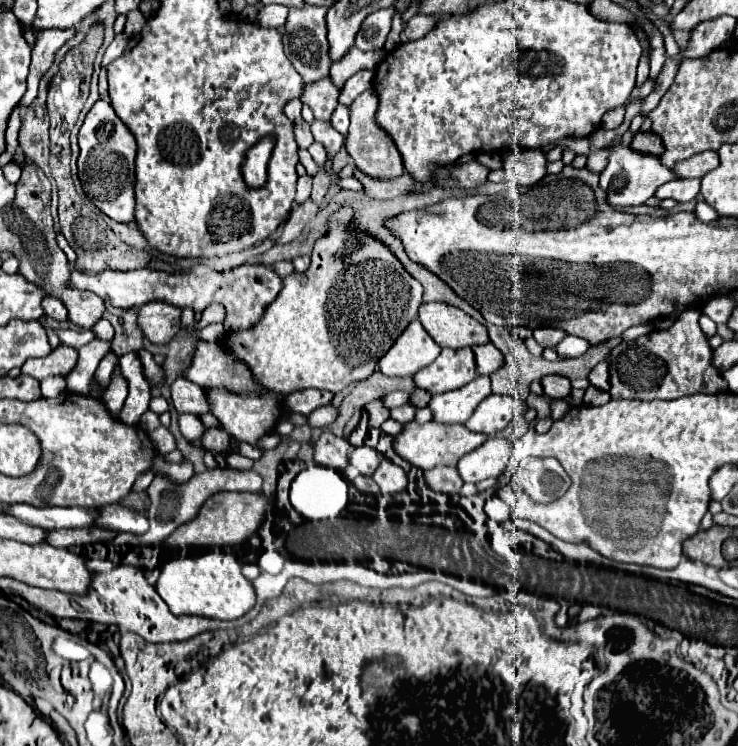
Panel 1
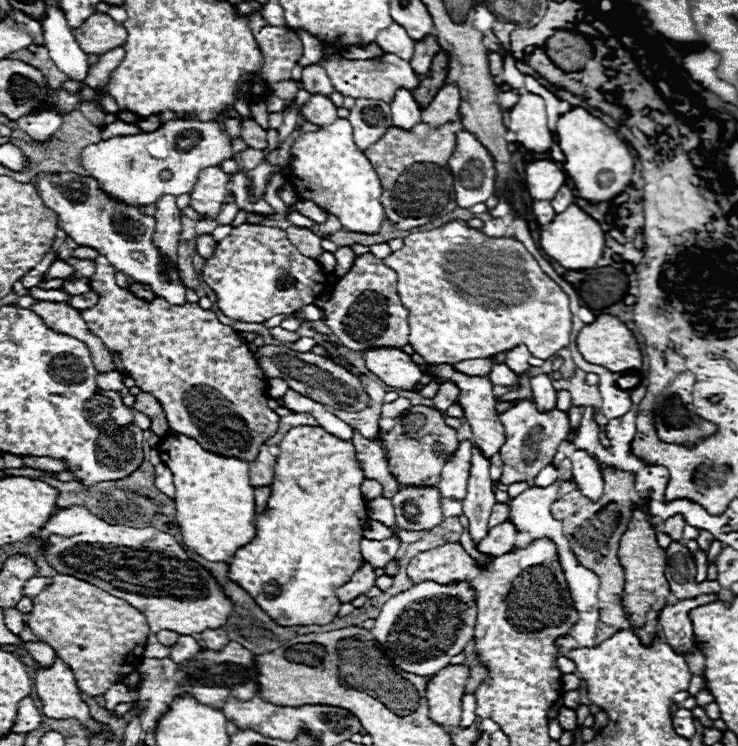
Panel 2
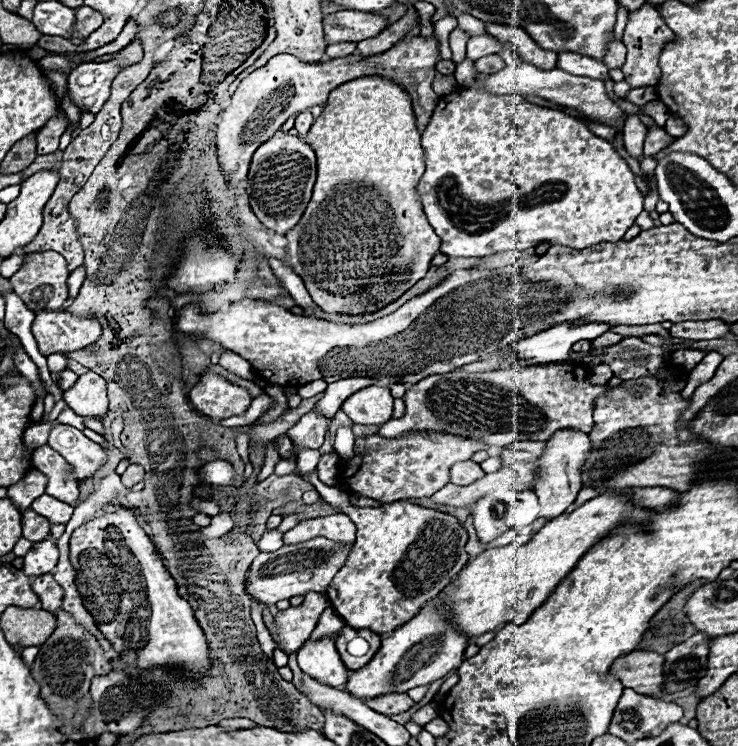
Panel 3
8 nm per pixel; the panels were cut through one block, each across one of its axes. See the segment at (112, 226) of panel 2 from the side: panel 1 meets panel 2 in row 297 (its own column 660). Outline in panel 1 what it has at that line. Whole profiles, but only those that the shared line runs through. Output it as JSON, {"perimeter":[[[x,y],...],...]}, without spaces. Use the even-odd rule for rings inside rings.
{"perimeter":[[[616,142],[614,146],[608,148],[608,154],[610,154],[608,156],[608,166],[600,172],[600,186],[606,190],[610,202],[614,202],[614,206],[644,204],[650,196],[654,196],[658,186],[662,186],[664,182],[676,178],[672,174],[672,170],[666,168],[660,162],[660,156],[638,152],[630,144]]]}

